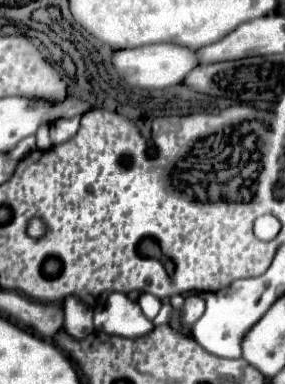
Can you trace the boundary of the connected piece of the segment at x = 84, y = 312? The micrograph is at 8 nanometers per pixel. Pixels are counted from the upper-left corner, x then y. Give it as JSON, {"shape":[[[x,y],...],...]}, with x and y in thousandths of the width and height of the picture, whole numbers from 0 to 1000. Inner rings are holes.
{"shape":[[[263,771],[228,776],[221,813],[228,813],[221,854],[242,870],[256,870],[256,880],[284,885],[326,865],[326,807],[312,797],[298,797],[277,776],[263,776]]]}

